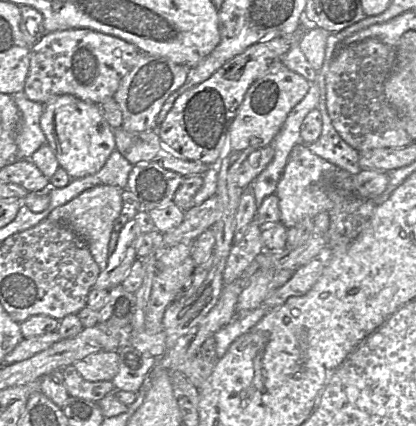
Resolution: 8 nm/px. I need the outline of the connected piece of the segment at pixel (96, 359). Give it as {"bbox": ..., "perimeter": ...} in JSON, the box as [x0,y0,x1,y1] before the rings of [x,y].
{"bbox":[73,351,119,381],"perimeter":[[[102,351],[86,356],[73,365],[87,381],[112,381],[119,369],[116,351]]]}

